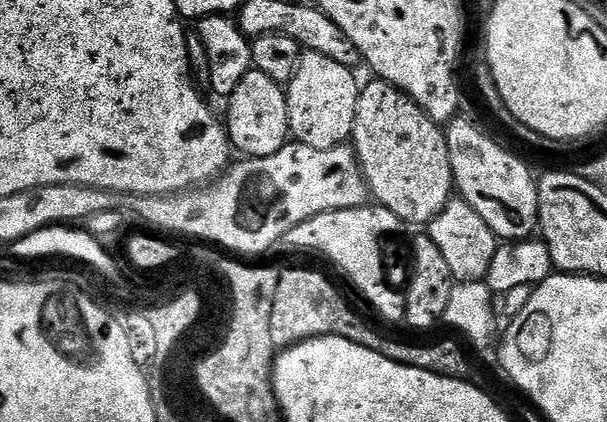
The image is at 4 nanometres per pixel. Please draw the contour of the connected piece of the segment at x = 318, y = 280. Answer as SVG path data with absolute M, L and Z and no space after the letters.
M288 268L276 276L276 293L270 305L270 316L272 312L272 320L276 323L275 343L291 346L301 340L312 340L317 334L326 334L326 322L340 324L340 316L346 316L352 307L322 273L312 268Z

